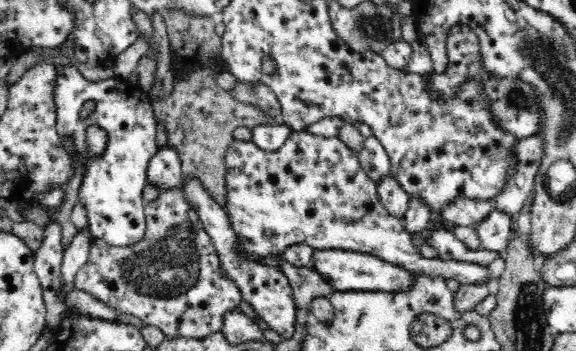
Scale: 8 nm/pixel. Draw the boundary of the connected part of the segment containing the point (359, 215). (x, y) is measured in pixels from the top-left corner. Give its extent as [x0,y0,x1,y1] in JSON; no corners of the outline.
[225,130,497,290]

